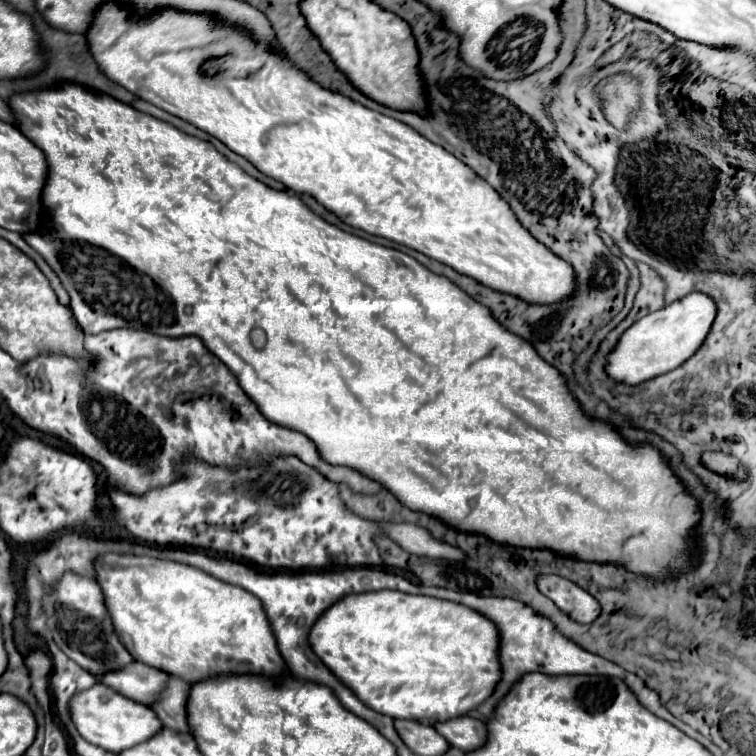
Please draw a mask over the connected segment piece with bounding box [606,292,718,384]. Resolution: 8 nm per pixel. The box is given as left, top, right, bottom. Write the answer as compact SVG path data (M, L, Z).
M690 292L686 298L680 298L656 312L646 314L624 332L618 346L614 348L614 354L610 354L606 372L610 378L616 378L616 382L638 384L678 368L702 346L712 328L716 312L718 308L712 296L704 292Z

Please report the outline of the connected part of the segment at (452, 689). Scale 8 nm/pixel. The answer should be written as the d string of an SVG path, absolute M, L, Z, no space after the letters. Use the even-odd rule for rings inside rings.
M380 590L380 592L364 592L364 594L348 594L346 598L338 600L334 606L330 606L330 610L326 610L322 614L322 618L318 618L318 622L314 624L314 630L310 632L310 646L312 650L318 654L318 658L372 710L384 714L384 716L392 716L392 718L402 718L402 720L416 720L420 724L438 724L438 722L446 722L458 716L468 714L470 710L476 710L482 702L486 702L492 692L496 690L496 684L502 678L502 668L500 668L500 660L498 660L498 650L500 650L500 632L496 628L496 624L482 616L480 612L464 606L464 604L454 604L450 600L438 600L432 596L414 596L414 594L406 594L406 592L394 592L394 590Z

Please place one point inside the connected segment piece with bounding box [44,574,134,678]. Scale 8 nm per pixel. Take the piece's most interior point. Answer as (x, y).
(77, 615)

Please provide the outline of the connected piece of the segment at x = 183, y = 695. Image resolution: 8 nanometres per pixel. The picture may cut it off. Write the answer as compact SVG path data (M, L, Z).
M170 678L168 688L162 692L162 698L158 698L154 706L150 706L158 714L158 718L162 718L162 724L174 732L190 734L186 714L190 688L192 686L188 682L182 682L180 678Z

